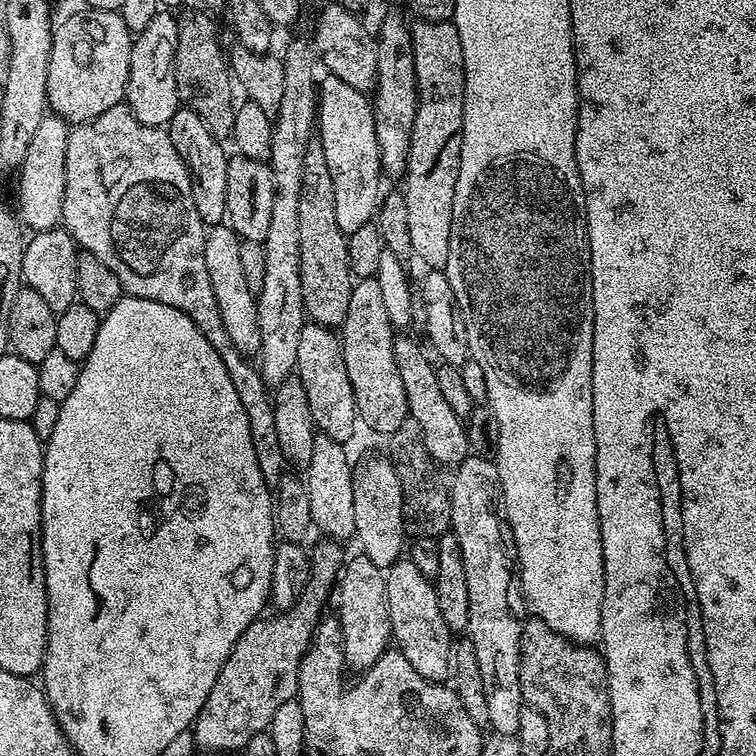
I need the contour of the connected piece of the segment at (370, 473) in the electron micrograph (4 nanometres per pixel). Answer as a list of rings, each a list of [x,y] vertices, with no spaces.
[[[370,454],[353,465],[354,522],[361,553],[380,569],[393,566],[406,546],[404,531],[404,491],[395,464],[389,457]]]

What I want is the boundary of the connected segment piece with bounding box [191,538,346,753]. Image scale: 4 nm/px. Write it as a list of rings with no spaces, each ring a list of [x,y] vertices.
[[[320,538],[310,548],[310,574],[308,585],[302,589],[296,601],[287,609],[277,611],[269,620],[258,618],[234,642],[230,658],[222,662],[210,694],[196,723],[191,729],[192,739],[197,749],[205,748],[208,752],[232,752],[244,748],[254,734],[265,731],[272,723],[278,706],[293,699],[300,686],[300,667],[302,658],[312,645],[314,633],[322,623],[320,615],[332,600],[334,589],[341,579],[342,569],[346,563],[341,541],[331,538]]]

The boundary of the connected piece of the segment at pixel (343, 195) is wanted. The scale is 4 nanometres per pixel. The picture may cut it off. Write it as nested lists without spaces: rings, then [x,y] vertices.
[[[328,74],[325,80],[318,84],[319,112],[318,112],[318,139],[320,155],[326,158],[326,166],[330,166],[330,178],[334,182],[334,211],[338,218],[338,226],[345,234],[359,230],[360,227],[373,223],[378,212],[378,205],[382,199],[380,180],[380,151],[378,138],[374,130],[374,114],[372,113],[371,99],[365,93],[354,90],[350,82],[342,82],[342,78]]]

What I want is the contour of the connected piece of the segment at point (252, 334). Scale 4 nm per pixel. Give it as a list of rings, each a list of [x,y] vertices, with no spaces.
[[[209,227],[204,238],[204,257],[206,270],[210,273],[210,286],[214,286],[214,298],[218,302],[218,310],[222,314],[226,334],[230,334],[230,339],[239,352],[256,354],[260,351],[258,310],[256,296],[246,286],[246,277],[242,271],[242,262],[238,255],[240,241],[240,237],[232,231],[231,227]]]

